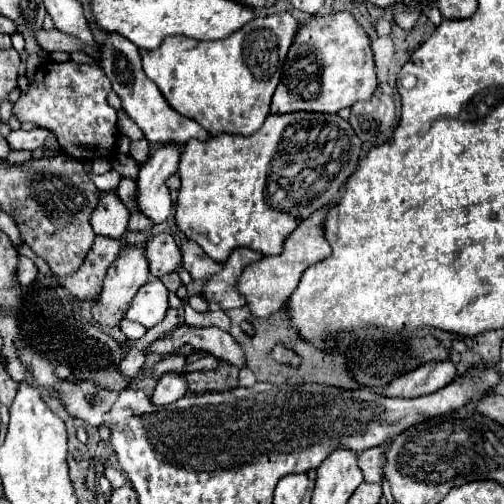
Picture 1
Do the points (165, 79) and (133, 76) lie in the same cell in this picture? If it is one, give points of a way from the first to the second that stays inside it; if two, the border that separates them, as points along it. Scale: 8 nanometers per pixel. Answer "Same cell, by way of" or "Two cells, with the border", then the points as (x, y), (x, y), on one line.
Two cells, with the border (142, 57), (142, 67), (145, 74), (157, 84), (161, 94), (171, 105), (171, 108), (174, 108), (179, 114), (201, 124), (209, 132), (210, 136)

